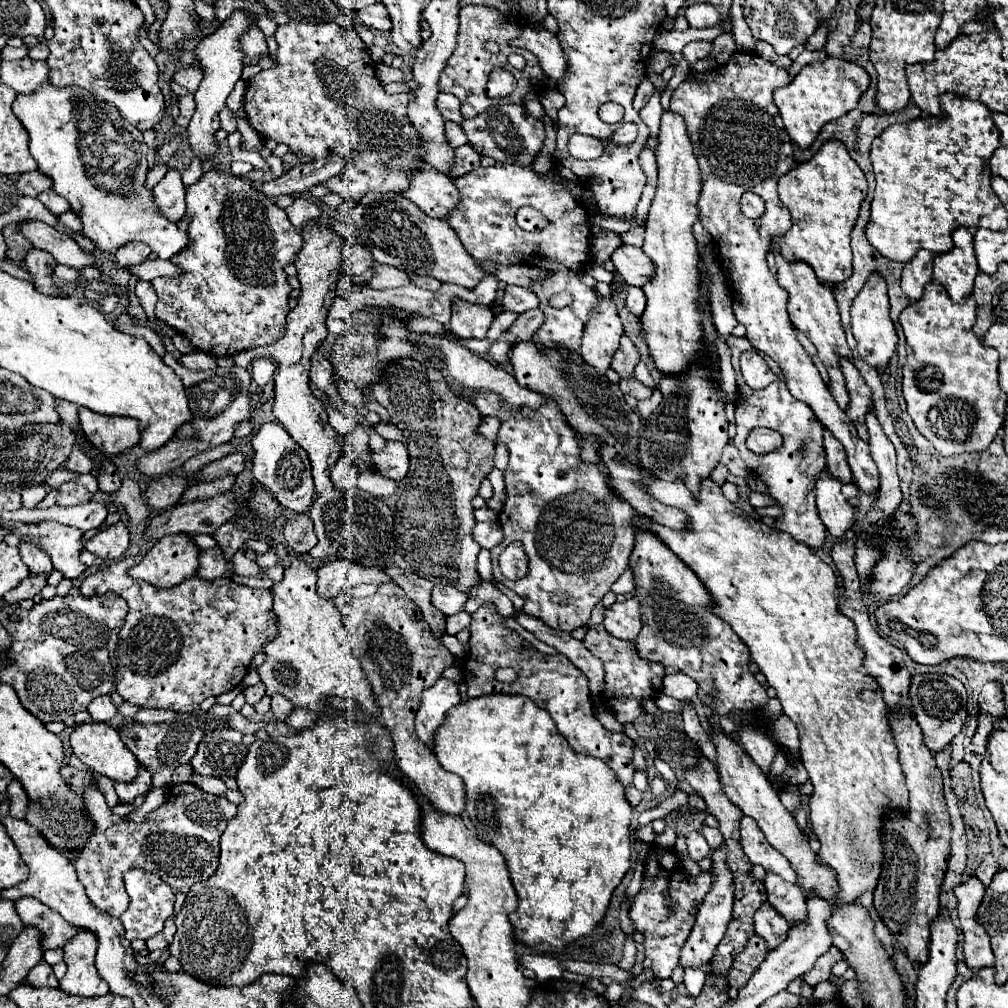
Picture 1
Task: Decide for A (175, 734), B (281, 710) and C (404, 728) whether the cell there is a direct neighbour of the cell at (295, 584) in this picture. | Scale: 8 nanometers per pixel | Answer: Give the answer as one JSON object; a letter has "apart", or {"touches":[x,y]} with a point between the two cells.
{"A":"apart","B":{"touches":[284,696]},"C":{"touches":[368,682]}}

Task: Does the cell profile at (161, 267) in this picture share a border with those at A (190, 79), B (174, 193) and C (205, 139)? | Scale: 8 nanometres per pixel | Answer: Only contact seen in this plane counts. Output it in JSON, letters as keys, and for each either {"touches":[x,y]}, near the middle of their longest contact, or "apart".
{"A":"apart","B":"apart","C":"apart"}

